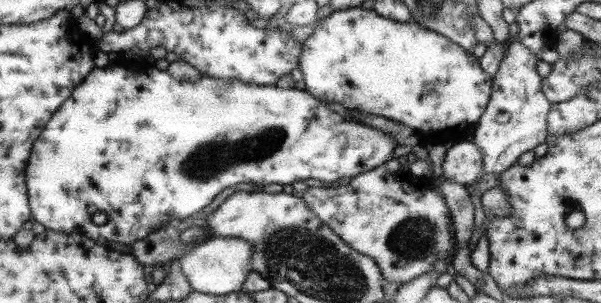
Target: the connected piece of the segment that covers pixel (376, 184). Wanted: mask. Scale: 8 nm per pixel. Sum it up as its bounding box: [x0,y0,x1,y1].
[300,159,457,285]

